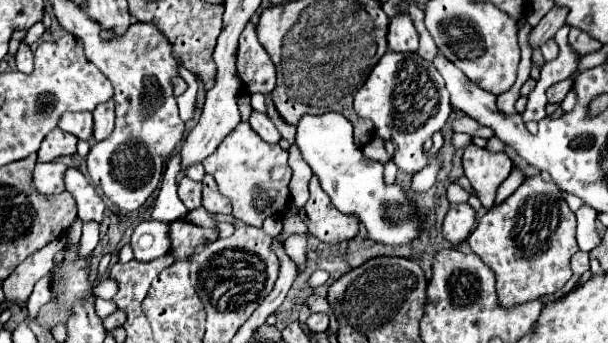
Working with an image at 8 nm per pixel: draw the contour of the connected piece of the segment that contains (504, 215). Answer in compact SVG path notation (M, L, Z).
M529 177L525 183L507 197L501 205L495 205L491 211L487 211L471 237L467 239L473 253L481 257L481 261L491 267L497 279L497 299L503 307L517 307L527 301L541 299L545 295L555 295L561 291L561 287L571 279L571 257L579 251L579 245L575 241L575 213L567 207L567 201L563 199L563 191L553 181L543 181L541 177Z

